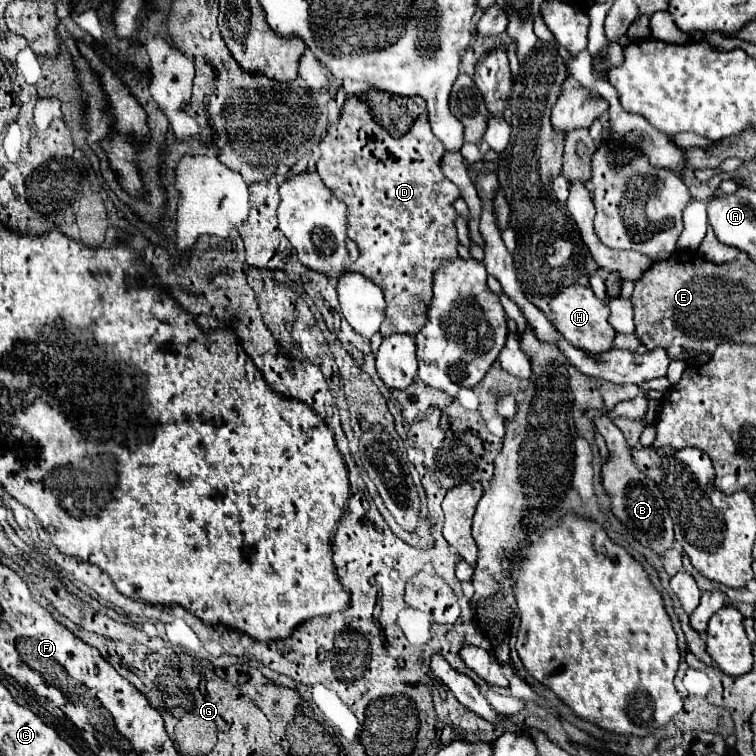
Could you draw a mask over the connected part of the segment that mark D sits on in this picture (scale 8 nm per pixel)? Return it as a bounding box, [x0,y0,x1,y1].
[317,95,459,337]

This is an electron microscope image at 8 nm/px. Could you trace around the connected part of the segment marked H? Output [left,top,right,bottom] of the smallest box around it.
[549,283,615,355]

